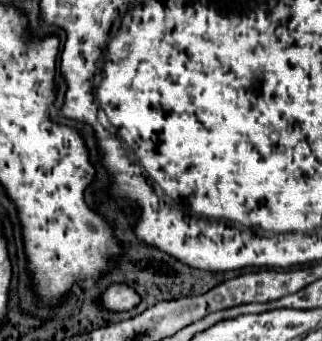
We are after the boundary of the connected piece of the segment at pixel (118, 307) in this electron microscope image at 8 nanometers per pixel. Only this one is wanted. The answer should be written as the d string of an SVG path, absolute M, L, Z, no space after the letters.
M111 285L101 295L101 305L107 311L129 311L139 305L139 295L127 285Z

